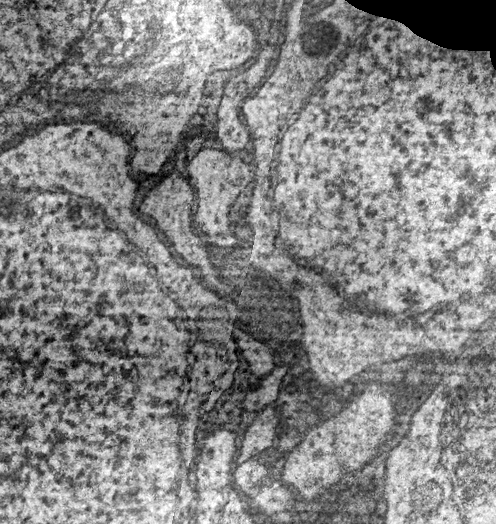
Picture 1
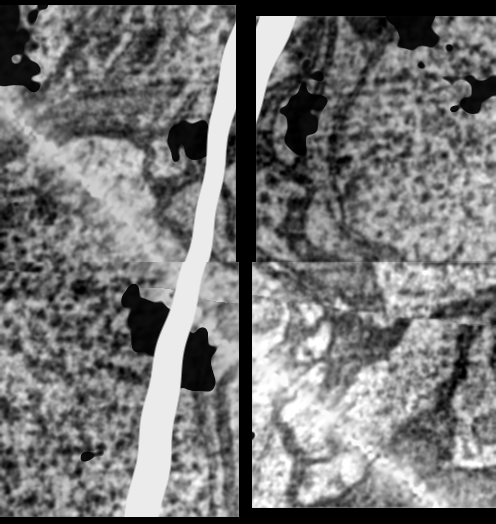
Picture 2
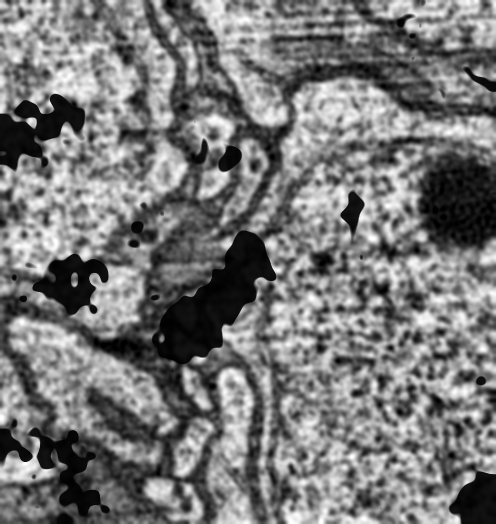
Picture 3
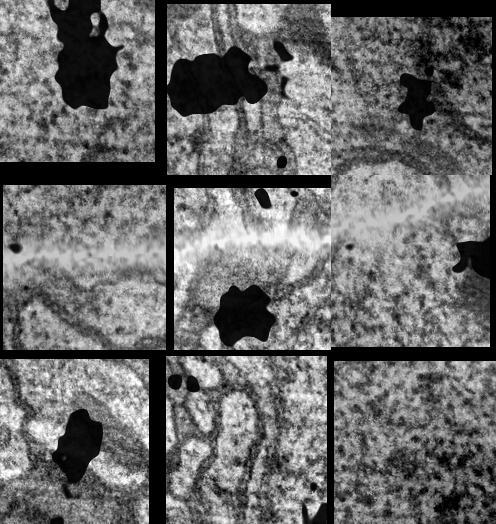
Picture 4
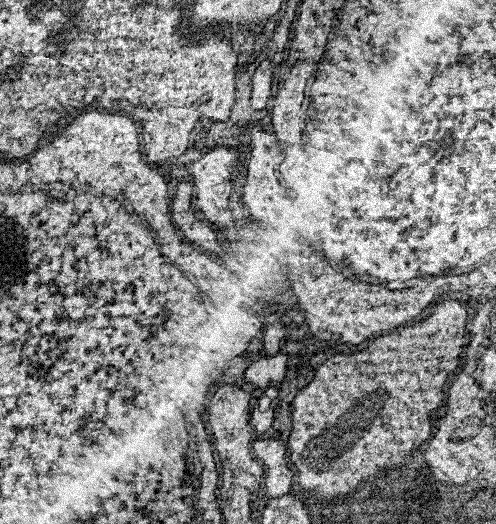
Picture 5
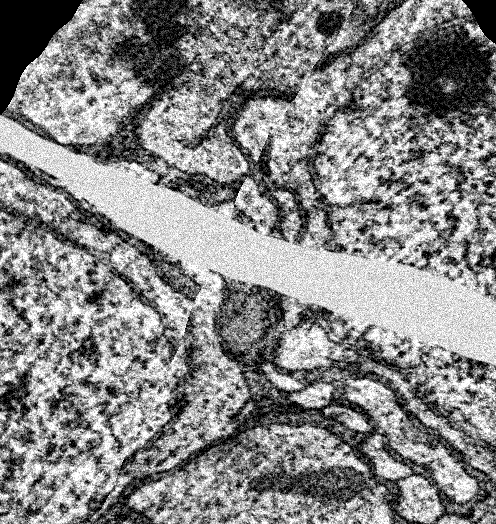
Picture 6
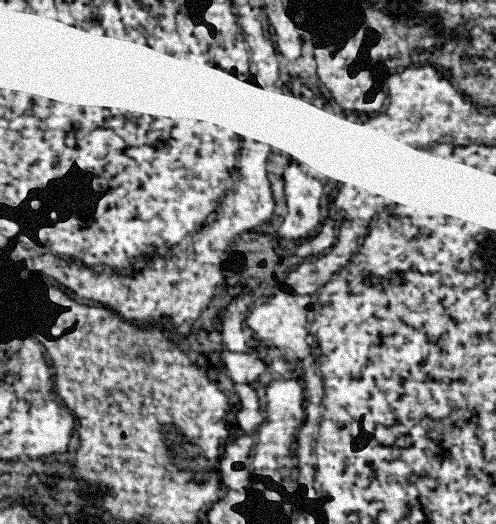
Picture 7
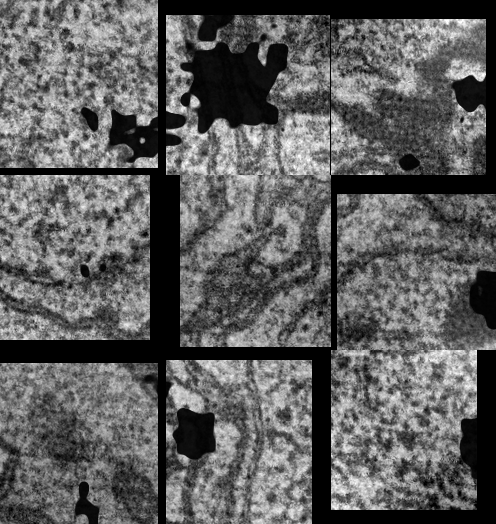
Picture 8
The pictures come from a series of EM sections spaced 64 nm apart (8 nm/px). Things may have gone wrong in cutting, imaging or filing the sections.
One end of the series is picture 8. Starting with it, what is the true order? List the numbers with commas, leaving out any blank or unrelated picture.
8, 7, 6, 5, 4, 3, 2, 1

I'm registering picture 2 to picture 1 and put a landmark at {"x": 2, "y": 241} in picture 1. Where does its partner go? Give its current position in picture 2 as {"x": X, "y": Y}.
{"x": 11, "y": 245}

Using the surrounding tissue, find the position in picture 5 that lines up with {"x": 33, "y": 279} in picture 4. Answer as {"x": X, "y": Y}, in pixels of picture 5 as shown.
{"x": 449, "y": 283}

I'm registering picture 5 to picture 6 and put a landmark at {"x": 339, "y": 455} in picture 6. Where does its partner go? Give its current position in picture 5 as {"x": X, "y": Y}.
{"x": 300, "y": 435}

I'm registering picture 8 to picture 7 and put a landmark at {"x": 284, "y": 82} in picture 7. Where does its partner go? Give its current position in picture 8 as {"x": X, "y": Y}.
{"x": 244, "y": 167}

